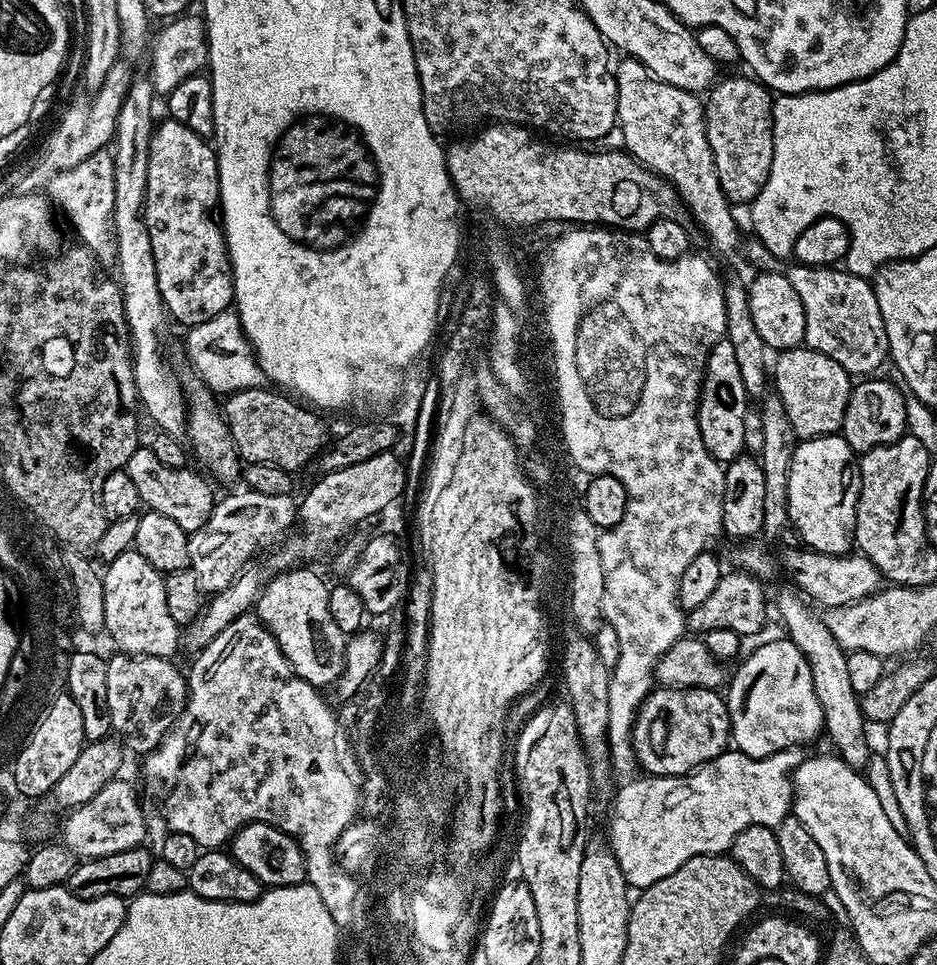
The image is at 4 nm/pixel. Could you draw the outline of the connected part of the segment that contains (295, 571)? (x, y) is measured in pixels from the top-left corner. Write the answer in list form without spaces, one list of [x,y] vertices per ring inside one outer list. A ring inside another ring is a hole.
[[[308,566],[289,568],[279,576],[273,576],[265,584],[254,605],[255,615],[278,642],[284,657],[294,671],[306,682],[324,690],[335,685],[344,672],[344,645],[346,633],[338,630],[330,615],[329,585]]]

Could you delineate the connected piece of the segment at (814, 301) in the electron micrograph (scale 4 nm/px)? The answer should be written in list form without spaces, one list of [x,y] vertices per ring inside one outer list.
[[[791,265],[788,281],[802,299],[806,313],[805,345],[834,359],[851,376],[868,376],[887,361],[888,339],[875,287],[844,268]]]

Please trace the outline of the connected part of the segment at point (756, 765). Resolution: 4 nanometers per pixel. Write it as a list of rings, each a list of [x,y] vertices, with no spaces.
[[[803,747],[787,748],[766,758],[750,758],[735,750],[726,750],[718,758],[700,765],[687,776],[650,776],[632,780],[616,792],[612,817],[608,820],[608,840],[618,866],[633,889],[649,888],[654,882],[674,874],[682,862],[695,856],[719,856],[732,847],[734,838],[746,826],[776,829],[792,811],[792,774],[806,758]]]

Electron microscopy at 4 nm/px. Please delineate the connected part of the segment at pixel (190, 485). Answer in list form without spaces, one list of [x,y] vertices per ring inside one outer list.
[[[142,447],[136,448],[134,454],[130,454],[126,465],[126,471],[130,474],[135,488],[138,489],[141,505],[149,512],[166,514],[166,518],[178,522],[178,526],[182,526],[182,530],[189,534],[206,526],[214,503],[211,488],[213,485],[190,469],[191,467],[188,466],[182,468],[162,466],[162,462],[154,458],[151,448]]]

